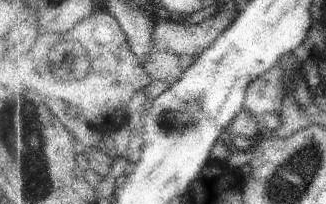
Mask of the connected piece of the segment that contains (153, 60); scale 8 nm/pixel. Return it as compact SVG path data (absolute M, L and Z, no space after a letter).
M157 50L143 61L149 75L155 81L165 81L169 85L175 85L179 83L179 79L183 79L187 63L188 60L184 56Z

